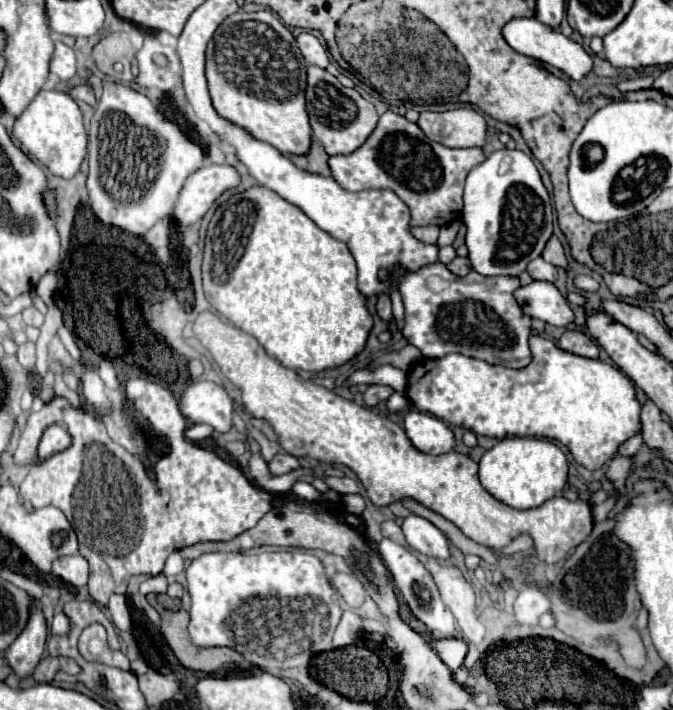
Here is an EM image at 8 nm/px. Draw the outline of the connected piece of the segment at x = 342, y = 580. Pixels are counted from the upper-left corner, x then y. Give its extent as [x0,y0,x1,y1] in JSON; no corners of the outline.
[332,574,366,608]

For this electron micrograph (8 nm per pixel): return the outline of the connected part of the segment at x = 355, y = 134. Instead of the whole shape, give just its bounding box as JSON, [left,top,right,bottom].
[306,66,378,156]

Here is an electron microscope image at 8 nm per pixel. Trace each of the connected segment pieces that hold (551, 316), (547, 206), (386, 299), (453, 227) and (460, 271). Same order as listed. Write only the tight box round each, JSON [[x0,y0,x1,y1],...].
[[514,280,574,326],[462,150,552,276],[376,294,392,322],[438,220,462,246],[448,258,470,276]]

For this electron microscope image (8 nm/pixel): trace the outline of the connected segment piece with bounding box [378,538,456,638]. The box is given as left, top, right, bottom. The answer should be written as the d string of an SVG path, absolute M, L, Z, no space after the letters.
M382 538L382 542L378 544L378 552L384 558L384 564L388 566L390 574L394 578L394 584L402 592L402 596L408 602L412 614L420 622L424 622L428 626L428 630L434 634L434 638L450 638L450 636L454 636L454 632L456 632L456 620L454 620L452 612L446 608L446 604L440 600L438 588L436 588L430 572L422 566L422 562L408 548L404 548L404 546L388 540L388 538Z

